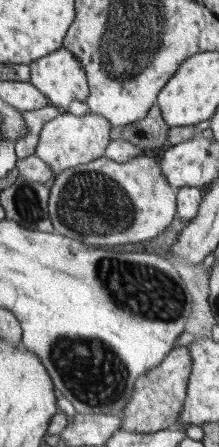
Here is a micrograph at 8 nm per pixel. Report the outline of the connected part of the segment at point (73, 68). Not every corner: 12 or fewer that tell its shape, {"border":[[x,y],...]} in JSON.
{"border":[[65,47],[32,62],[30,83],[60,114],[90,94]]}

